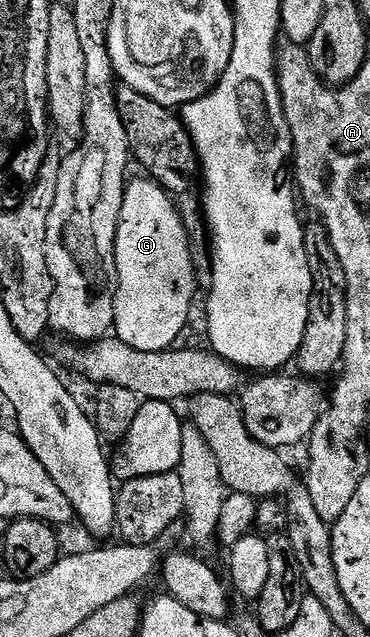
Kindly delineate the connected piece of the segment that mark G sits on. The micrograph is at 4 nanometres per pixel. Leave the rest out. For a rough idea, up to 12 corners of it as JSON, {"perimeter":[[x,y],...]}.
{"perimeter":[[124,187],[115,337],[175,347],[196,294],[167,190]]}

